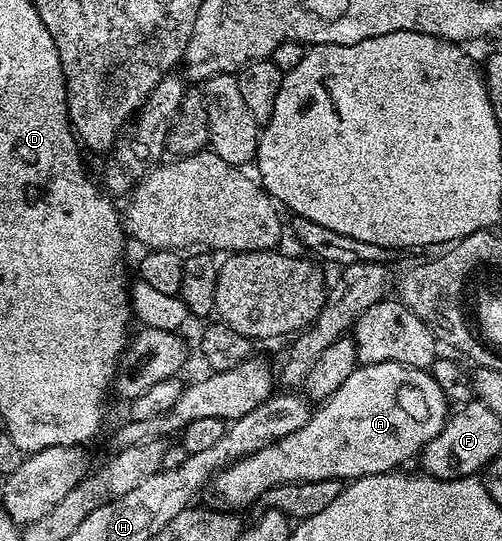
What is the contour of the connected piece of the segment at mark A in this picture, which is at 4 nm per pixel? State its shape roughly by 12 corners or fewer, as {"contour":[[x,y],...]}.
{"contour":[[361,364],[299,430],[220,469],[212,503],[392,473],[443,430],[432,371]]}

